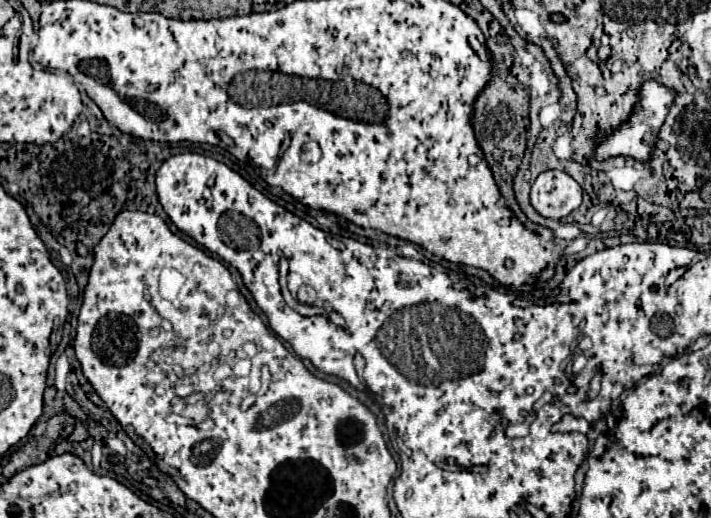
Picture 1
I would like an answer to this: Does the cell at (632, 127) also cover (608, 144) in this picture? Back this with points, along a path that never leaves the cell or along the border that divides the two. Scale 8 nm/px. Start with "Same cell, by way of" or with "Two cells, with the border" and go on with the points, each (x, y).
Same cell, by way of (624, 137)

